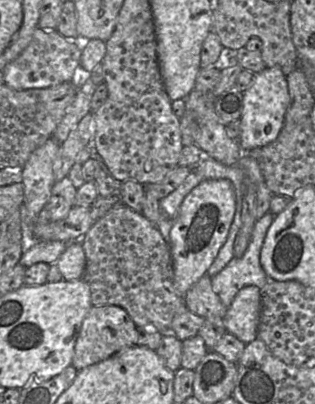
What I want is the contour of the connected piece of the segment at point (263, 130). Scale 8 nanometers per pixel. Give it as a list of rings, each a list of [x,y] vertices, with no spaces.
[[[266,67],[254,78],[243,93],[243,109],[240,117],[240,136],[237,139],[242,151],[262,148],[276,140],[285,123],[289,103],[287,76],[278,67]]]

